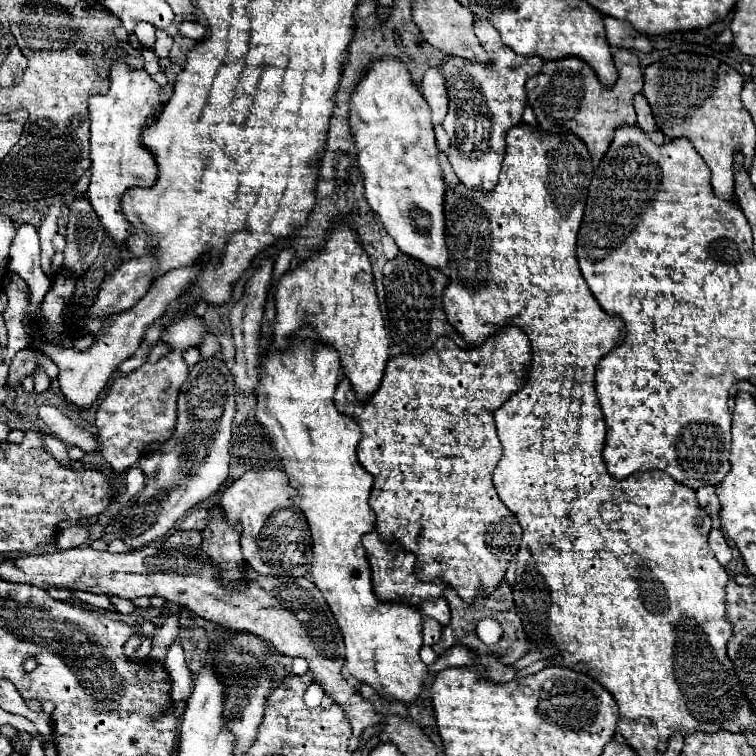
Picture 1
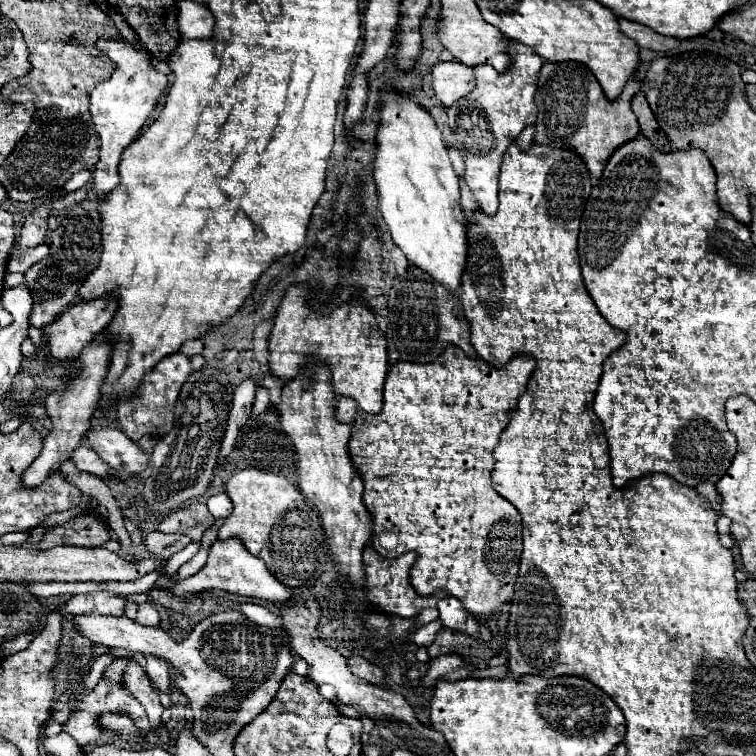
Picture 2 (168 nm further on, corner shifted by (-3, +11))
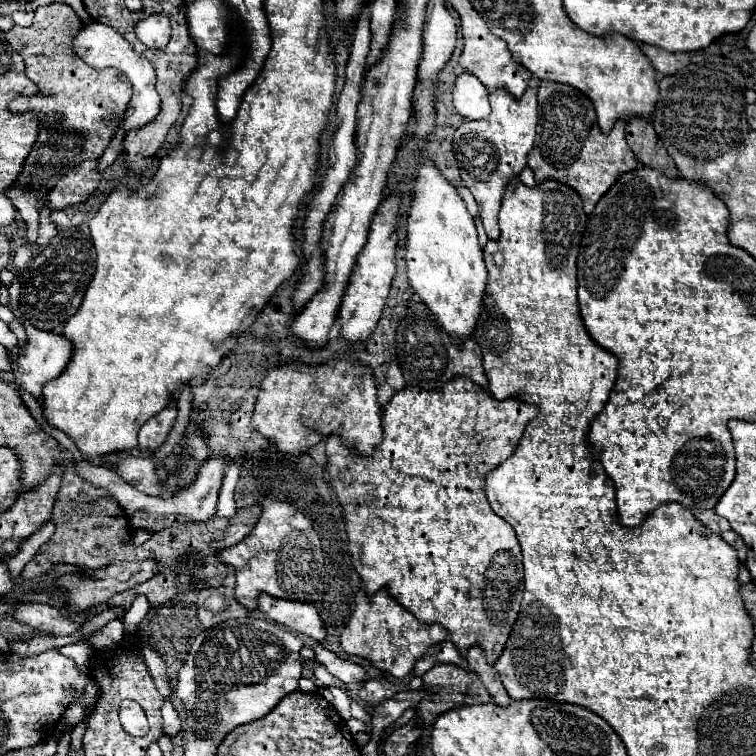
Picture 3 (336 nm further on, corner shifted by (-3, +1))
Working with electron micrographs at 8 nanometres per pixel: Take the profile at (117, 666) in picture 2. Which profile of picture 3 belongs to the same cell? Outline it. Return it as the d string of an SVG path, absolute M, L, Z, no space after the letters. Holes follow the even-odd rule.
M80 722L80 726L76 726L72 730L72 736L70 736L70 752L82 750L82 734L84 734L84 728L86 728L86 722Z

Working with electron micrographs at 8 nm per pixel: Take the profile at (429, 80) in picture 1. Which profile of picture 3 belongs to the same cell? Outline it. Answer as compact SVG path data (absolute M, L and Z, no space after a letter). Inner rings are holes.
M470 72L458 76L454 86L454 108L466 120L480 120L490 114L488 88Z

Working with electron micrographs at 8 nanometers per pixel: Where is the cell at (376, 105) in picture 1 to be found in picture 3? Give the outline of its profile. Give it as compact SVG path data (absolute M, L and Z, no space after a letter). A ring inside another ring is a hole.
M424 160L414 182L414 198L408 218L406 264L408 278L420 300L432 310L442 328L464 342L476 330L482 314L482 298L486 294L486 264L478 244L476 226L468 214L456 188L440 174L440 170Z

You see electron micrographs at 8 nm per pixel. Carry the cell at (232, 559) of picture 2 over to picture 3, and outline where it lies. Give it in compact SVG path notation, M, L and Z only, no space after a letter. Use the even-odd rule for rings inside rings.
M260 594L258 608L268 620L278 622L278 624L286 626L292 632L306 634L306 636L314 638L316 642L326 640L326 628L320 620L318 608L314 604L290 602L290 600L272 598L268 594Z

